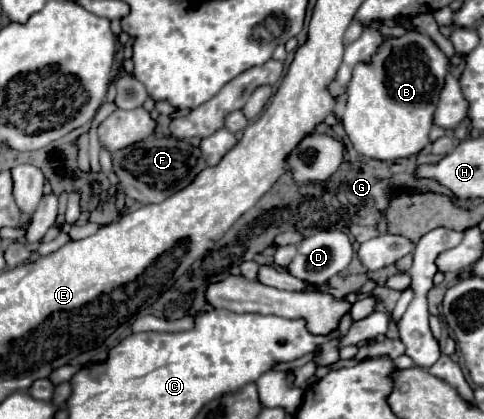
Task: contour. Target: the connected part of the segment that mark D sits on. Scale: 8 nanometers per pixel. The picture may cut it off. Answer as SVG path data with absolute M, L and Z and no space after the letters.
M319 231L303 239L289 267L277 267L309 285L321 285L347 269L353 257L351 241L343 231Z

